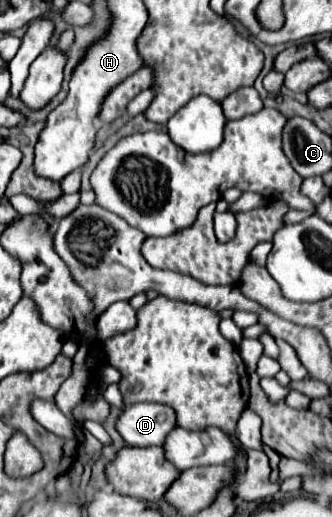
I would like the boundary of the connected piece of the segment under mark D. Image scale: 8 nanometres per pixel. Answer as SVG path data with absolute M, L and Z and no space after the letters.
M138 402L128 406L128 410L124 410L116 422L116 428L120 432L120 436L130 442L132 446L162 446L166 436L170 434L170 430L176 428L176 414L170 406L166 404L156 404L156 402Z

